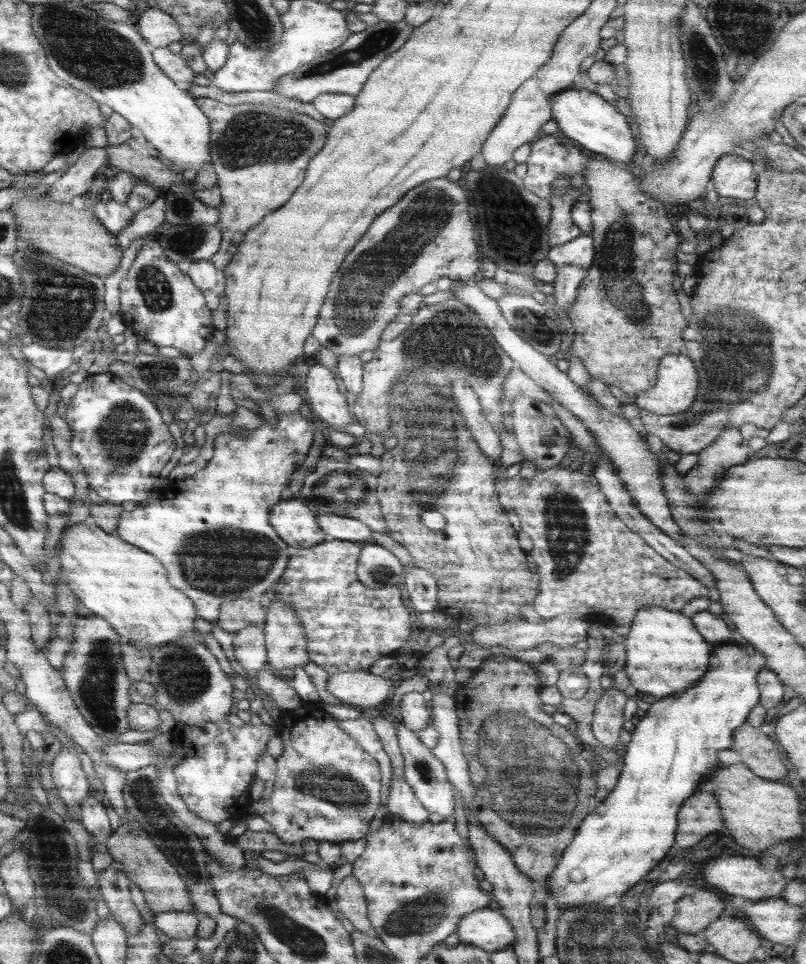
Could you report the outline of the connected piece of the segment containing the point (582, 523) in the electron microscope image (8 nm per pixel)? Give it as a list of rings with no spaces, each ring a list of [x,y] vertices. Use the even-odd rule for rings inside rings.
[[[558,464],[544,474],[536,474],[532,480],[520,476],[506,478],[502,484],[496,484],[496,490],[502,508],[520,516],[522,532],[532,538],[530,554],[540,574],[540,594],[533,609],[546,621],[562,614],[578,614],[590,620],[588,624],[630,627],[639,608],[656,605],[678,612],[692,598],[708,594],[708,588],[699,580],[664,560],[616,518],[592,473],[582,474],[580,469],[576,472]]]

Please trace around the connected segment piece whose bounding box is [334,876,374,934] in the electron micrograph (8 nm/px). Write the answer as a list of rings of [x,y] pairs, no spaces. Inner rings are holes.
[[[346,876],[340,882],[334,900],[338,903],[337,910],[350,920],[356,930],[374,934],[368,918],[364,892],[354,876]]]

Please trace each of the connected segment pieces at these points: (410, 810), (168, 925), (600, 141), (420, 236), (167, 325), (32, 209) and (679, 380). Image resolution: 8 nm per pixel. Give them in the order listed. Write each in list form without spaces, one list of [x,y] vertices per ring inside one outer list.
[[[393,776],[391,780],[387,813],[401,817],[404,821],[416,826],[428,822],[429,815],[415,797],[412,787],[403,778],[397,778],[397,776]]]
[[[161,912],[155,915],[154,925],[174,940],[190,940],[197,934],[200,917],[193,912]]]
[[[576,83],[558,93],[551,98],[552,120],[558,123],[559,130],[565,134],[565,138],[572,144],[579,146],[582,150],[586,150],[589,154],[602,155],[612,162],[628,162],[631,165],[631,159],[636,154],[636,139],[630,124],[626,121],[626,117],[616,109],[615,103],[609,103],[602,99],[598,93],[582,89]]]
[[[445,176],[424,182],[412,188],[398,204],[376,217],[366,234],[342,261],[330,284],[330,292],[322,303],[312,332],[312,338],[318,340],[321,349],[330,350],[336,357],[359,357],[364,352],[374,352],[384,329],[400,314],[399,304],[403,296],[418,293],[424,285],[436,283],[440,278],[470,283],[475,280],[472,276],[480,276],[480,248],[474,238],[476,223],[470,220],[468,198],[458,184],[448,182]]]
[[[154,238],[142,245],[140,251],[131,263],[126,278],[119,285],[120,315],[130,332],[136,335],[136,339],[144,339],[152,342],[157,347],[176,348],[184,357],[192,357],[200,353],[214,335],[215,328],[212,324],[212,313],[206,306],[204,293],[182,272],[171,260],[167,259],[163,248]]]
[[[42,195],[35,200],[17,200],[8,211],[15,214],[18,239],[28,241],[37,251],[103,279],[119,268],[123,250],[116,236],[95,218],[89,207],[76,209],[71,203],[56,202]]]
[[[665,355],[660,360],[656,379],[652,388],[636,397],[639,409],[662,416],[676,415],[694,404],[700,377],[688,356]]]

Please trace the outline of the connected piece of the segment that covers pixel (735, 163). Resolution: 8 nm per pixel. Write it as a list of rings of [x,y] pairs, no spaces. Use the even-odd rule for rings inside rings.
[[[736,154],[722,155],[716,161],[711,180],[719,196],[738,200],[754,198],[757,184],[754,163]]]

